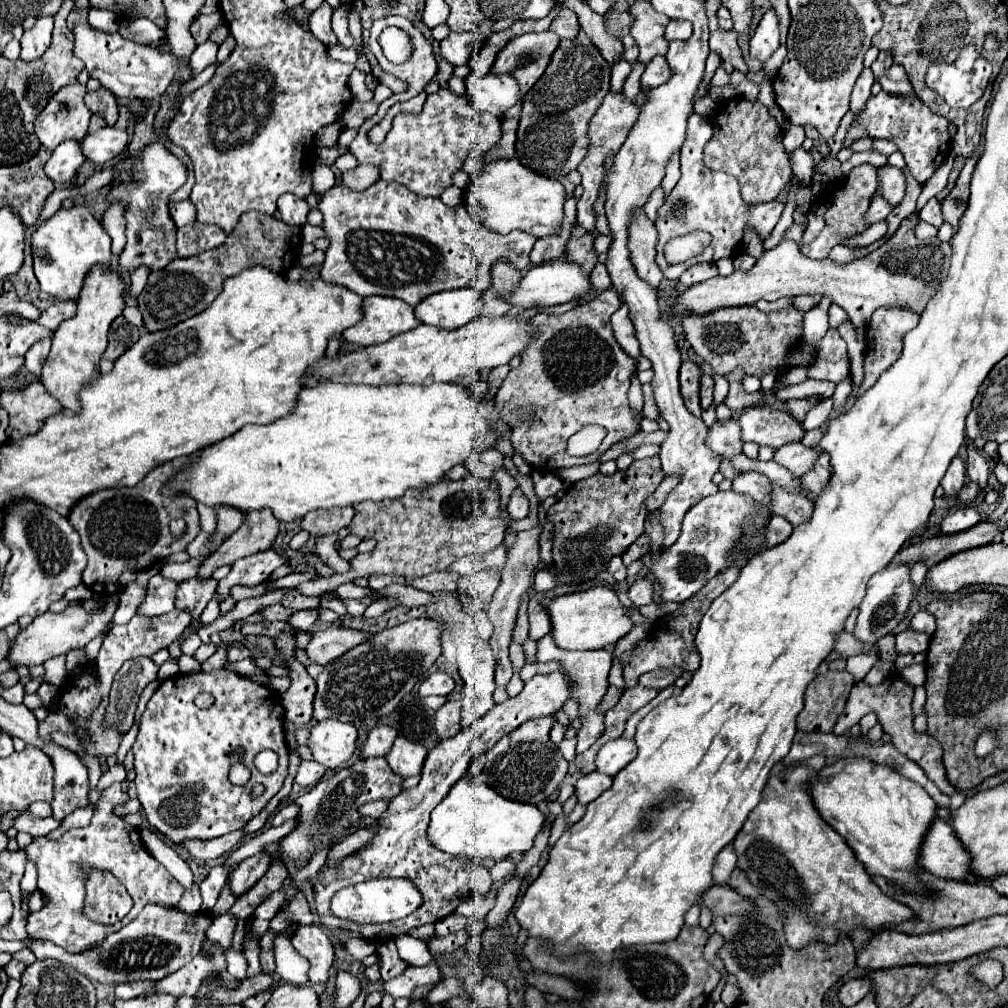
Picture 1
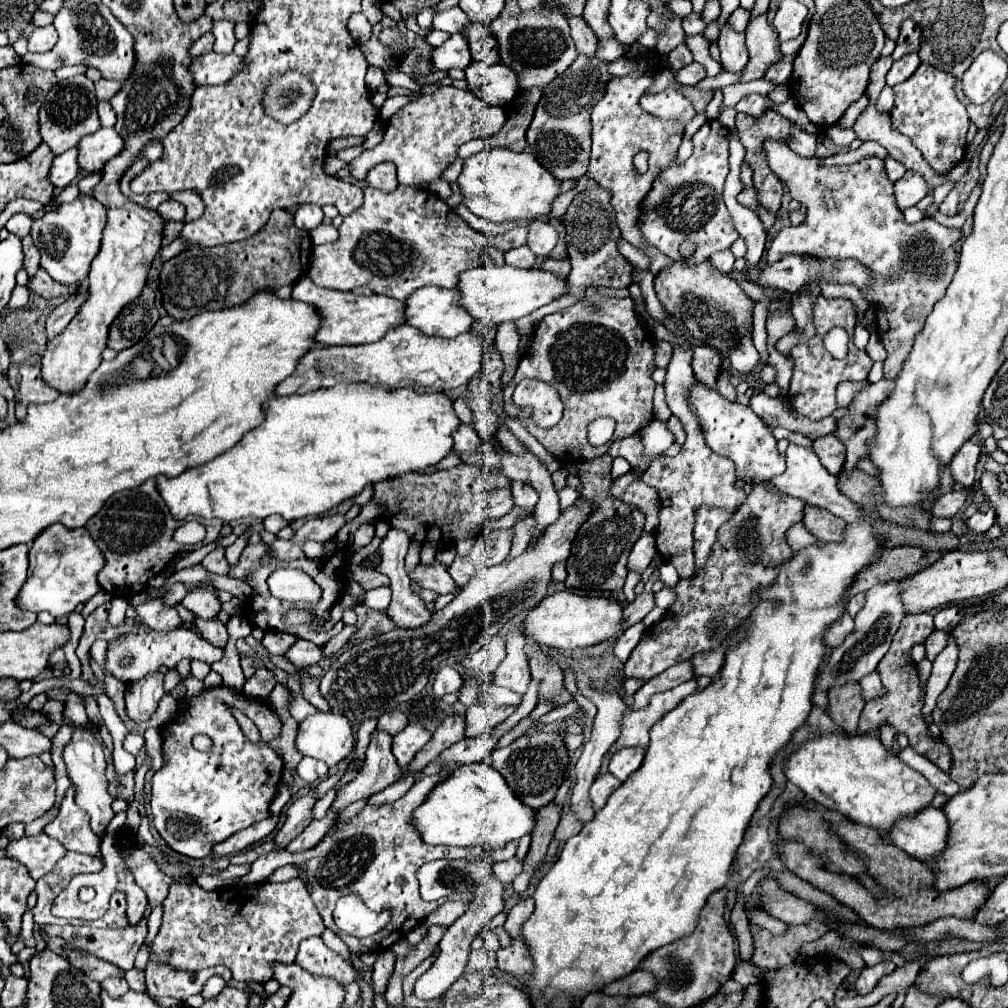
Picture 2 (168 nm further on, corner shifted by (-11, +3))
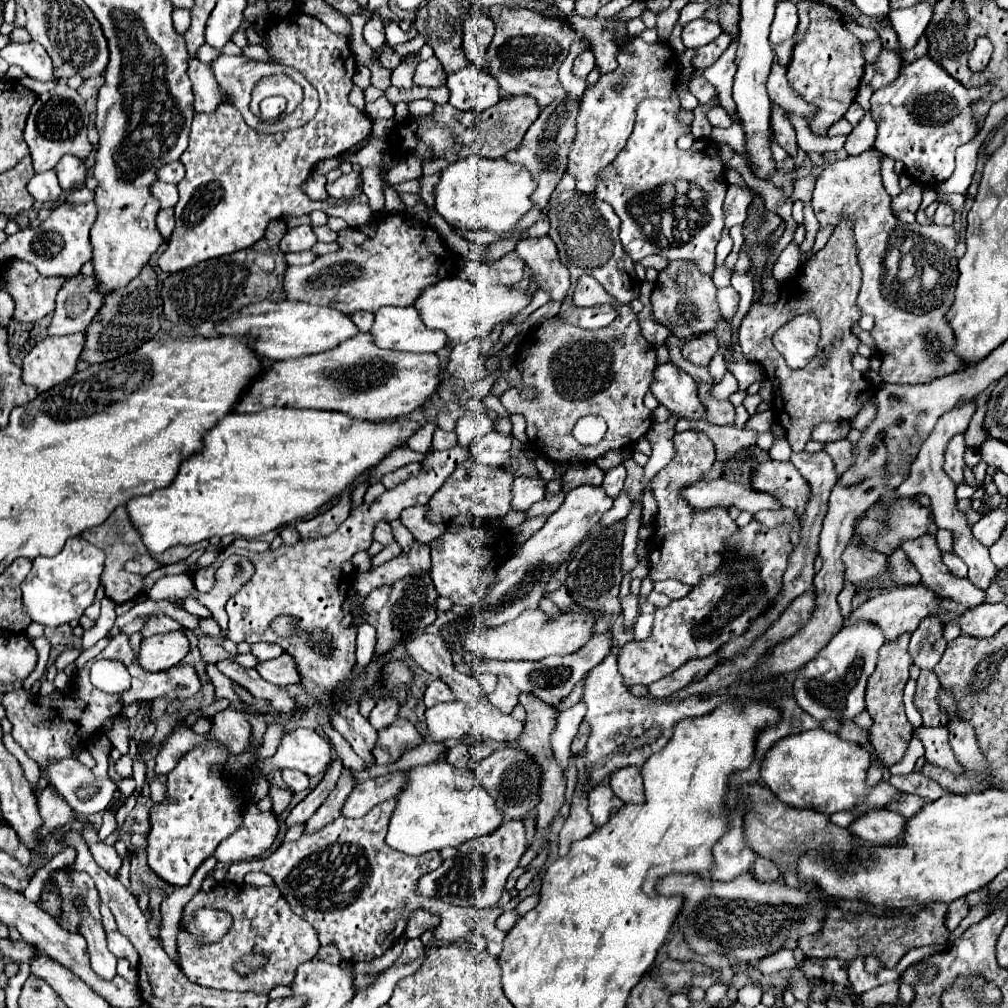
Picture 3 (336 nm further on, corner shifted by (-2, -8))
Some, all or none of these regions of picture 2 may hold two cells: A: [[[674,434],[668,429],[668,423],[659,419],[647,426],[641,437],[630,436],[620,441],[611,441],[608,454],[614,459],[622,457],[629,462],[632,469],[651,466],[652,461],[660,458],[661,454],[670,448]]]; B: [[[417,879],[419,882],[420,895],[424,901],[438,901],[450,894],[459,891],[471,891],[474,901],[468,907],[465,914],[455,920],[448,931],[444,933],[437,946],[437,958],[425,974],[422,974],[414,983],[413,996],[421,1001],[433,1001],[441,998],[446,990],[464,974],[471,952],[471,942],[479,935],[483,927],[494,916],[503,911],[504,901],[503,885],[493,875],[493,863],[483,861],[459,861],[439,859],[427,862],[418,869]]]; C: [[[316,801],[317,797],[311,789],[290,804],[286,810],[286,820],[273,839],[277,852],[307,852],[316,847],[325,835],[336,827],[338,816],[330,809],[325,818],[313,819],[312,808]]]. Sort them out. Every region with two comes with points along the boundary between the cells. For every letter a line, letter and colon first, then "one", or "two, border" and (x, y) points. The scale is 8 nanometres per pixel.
A: two, border (641, 437), (644, 452), (648, 456), (657, 457)
B: one
C: two, border (312, 818), (286, 847), (287, 849)

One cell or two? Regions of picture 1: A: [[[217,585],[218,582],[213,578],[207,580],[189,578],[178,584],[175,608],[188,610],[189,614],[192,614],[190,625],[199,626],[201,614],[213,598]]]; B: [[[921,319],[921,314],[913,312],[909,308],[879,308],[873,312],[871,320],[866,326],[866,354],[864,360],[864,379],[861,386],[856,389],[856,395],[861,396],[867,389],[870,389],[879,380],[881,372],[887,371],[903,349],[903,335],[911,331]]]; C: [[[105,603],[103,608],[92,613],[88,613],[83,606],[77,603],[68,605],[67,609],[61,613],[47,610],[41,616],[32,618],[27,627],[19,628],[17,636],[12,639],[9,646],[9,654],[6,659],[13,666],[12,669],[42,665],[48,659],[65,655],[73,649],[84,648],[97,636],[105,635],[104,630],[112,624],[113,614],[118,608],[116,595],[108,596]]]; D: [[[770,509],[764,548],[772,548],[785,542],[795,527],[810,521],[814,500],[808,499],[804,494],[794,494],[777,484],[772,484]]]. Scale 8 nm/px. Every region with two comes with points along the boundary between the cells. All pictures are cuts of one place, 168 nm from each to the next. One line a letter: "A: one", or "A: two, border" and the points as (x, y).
A: one
B: one
C: one
D: two, border (770, 515), (779, 514), (793, 528)

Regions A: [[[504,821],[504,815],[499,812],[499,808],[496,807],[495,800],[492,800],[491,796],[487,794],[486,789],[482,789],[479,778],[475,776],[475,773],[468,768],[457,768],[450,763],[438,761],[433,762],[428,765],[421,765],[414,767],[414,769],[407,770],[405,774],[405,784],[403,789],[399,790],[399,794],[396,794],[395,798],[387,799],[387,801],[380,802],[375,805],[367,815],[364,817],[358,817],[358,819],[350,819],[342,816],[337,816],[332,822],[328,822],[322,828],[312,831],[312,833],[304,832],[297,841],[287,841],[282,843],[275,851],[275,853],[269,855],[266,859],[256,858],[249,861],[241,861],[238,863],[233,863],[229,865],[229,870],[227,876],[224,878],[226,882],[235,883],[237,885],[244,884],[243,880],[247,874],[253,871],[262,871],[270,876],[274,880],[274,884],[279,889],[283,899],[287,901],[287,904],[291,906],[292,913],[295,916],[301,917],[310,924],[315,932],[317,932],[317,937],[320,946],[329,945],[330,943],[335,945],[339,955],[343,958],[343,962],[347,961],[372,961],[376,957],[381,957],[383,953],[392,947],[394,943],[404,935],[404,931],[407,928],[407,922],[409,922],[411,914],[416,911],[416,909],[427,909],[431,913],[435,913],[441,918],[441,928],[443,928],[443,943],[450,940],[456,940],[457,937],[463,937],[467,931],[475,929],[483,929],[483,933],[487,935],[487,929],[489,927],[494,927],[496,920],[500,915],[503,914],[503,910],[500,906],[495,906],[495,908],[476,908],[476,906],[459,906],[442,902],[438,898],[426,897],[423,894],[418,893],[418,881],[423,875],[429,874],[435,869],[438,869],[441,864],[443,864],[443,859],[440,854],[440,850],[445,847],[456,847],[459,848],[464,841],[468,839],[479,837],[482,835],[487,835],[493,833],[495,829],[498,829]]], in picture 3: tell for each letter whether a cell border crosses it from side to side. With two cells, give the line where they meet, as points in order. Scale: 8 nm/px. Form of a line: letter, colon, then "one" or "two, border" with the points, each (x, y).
A: two, border (395, 798), (384, 840), (393, 848), (411, 855), (432, 849), (439, 850)

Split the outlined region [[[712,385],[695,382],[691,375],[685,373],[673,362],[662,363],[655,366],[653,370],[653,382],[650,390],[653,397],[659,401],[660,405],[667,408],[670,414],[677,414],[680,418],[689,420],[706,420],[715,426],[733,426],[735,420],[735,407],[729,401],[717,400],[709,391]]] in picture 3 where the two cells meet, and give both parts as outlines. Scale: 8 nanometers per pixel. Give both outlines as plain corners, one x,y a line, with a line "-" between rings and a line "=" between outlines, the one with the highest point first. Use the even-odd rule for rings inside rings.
673,362
662,363
653,370
650,390
670,414
689,420
704,420
706,410
697,396
698,384
=
702,381
697,382
698,393
697,396
701,400
702,404
705,406
706,414
704,420
715,426
733,426
733,421
735,420
735,407
729,401
717,400
709,391
711,391
712,385
707,385

